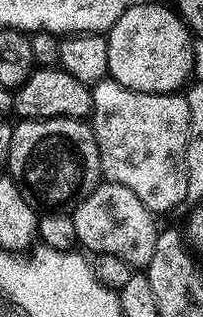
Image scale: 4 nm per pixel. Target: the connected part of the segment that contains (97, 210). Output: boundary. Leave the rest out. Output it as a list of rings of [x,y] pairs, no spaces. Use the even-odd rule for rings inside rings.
[[[106,179],[100,180],[98,187],[73,210],[71,218],[73,219],[73,227],[77,227],[79,245],[88,254],[109,253],[117,255],[119,259],[125,259],[132,267],[146,267],[149,259],[153,259],[153,247],[157,247],[160,231],[160,226],[155,225],[157,217],[145,207],[145,203],[141,203],[141,199],[137,199],[137,195],[133,195],[133,191],[129,191],[129,187]]]

